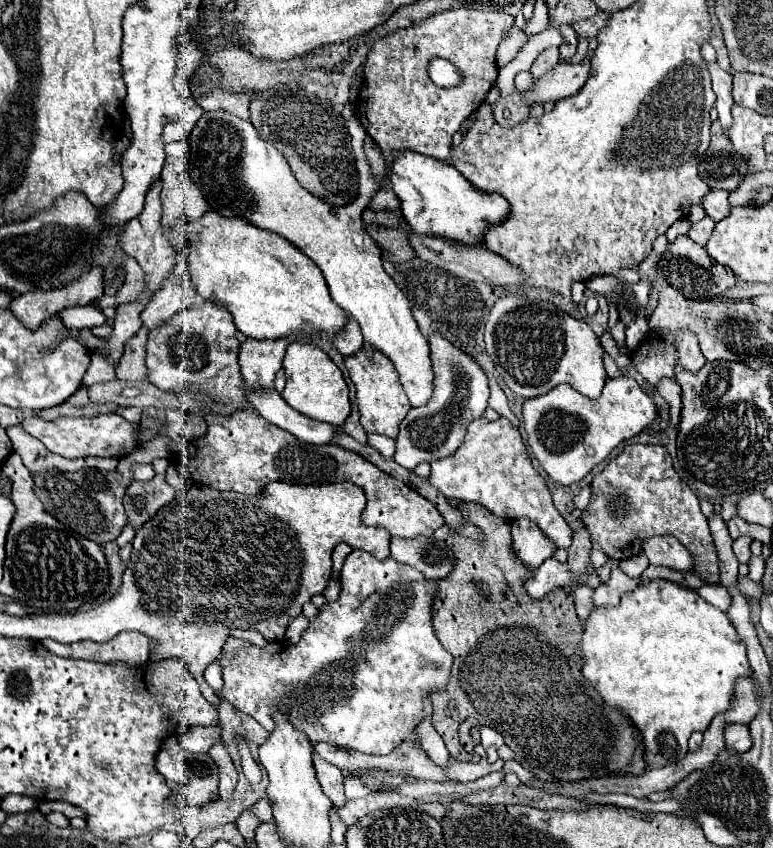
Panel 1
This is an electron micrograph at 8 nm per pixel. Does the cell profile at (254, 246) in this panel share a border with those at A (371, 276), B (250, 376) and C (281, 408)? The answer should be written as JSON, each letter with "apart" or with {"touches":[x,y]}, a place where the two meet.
{"A":{"touches":[294,245]},"B":{"touches":[269,338]},"C":"apart"}

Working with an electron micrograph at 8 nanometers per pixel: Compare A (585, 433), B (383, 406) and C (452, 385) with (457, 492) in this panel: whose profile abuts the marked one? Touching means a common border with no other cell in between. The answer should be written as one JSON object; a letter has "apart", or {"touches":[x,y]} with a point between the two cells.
{"A":{"touches":[528,448]},"B":"apart","C":{"touches":[461,441]}}

